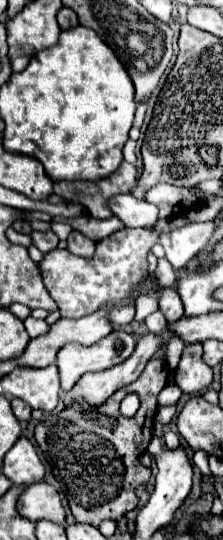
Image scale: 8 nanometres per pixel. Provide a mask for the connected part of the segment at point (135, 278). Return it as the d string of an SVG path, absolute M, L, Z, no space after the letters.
M180 216L180 218L160 220L154 228L124 228L124 230L112 232L110 236L102 238L96 244L96 254L90 260L58 248L46 252L38 262L38 270L42 274L46 290L58 302L60 316L82 318L86 314L92 314L100 306L114 302L116 308L110 312L110 320L116 326L130 324L134 318L134 304L122 304L122 300L130 298L138 282L144 276L148 276L148 258L146 258L148 250L158 242L158 234L162 234L162 230L176 230L186 224L190 222L184 216Z

